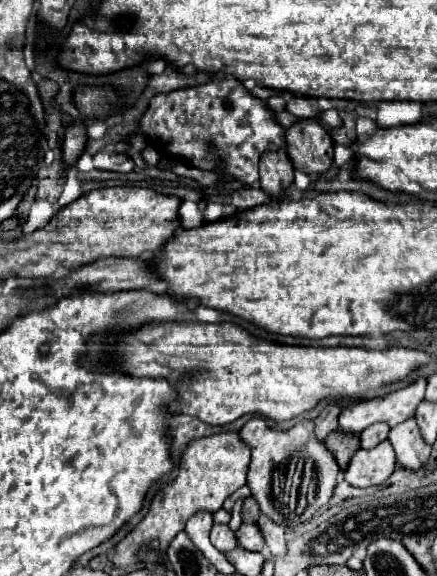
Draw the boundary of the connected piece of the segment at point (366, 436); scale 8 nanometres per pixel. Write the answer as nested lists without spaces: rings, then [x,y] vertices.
[[[374,423],[368,429],[364,429],[360,433],[360,445],[362,445],[362,449],[374,449],[378,443],[382,443],[386,439],[388,431],[390,431],[390,427],[386,423]]]

